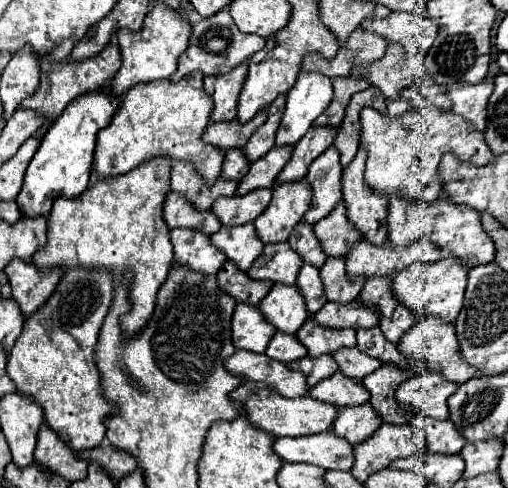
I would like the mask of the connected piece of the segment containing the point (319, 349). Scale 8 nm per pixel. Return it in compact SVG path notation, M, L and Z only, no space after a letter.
M309 317L305 327L297 333L297 339L309 351L309 357L333 355L341 347L355 347L355 329L327 331L325 327L317 327L317 323Z

